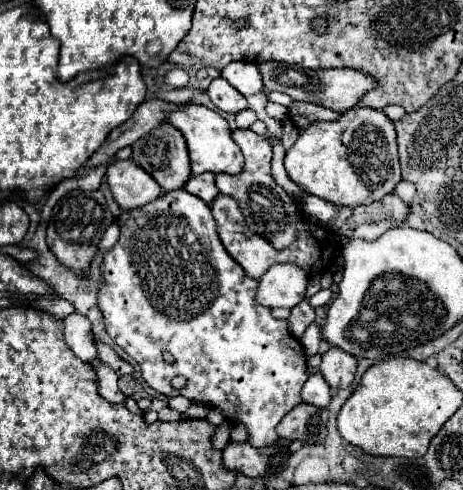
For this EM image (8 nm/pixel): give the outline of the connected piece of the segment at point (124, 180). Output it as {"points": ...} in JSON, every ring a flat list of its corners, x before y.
{"points":[[116,160,106,170,106,182,120,208,130,210,162,196,158,182,134,160]]}

